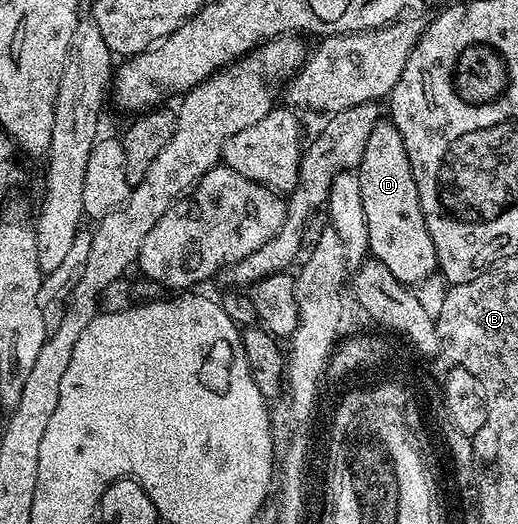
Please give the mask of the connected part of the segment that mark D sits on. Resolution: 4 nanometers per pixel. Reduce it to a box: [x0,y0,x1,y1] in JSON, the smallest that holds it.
[356,120,438,287]

